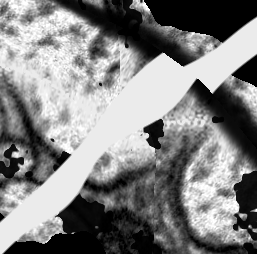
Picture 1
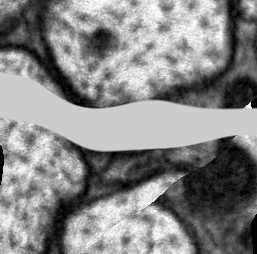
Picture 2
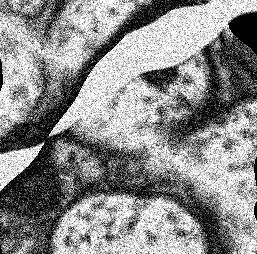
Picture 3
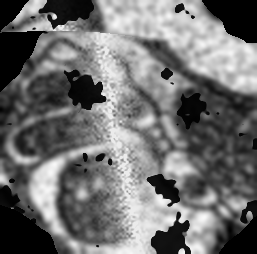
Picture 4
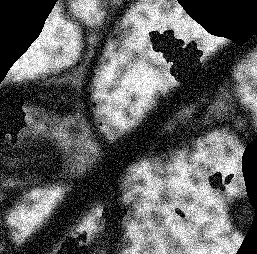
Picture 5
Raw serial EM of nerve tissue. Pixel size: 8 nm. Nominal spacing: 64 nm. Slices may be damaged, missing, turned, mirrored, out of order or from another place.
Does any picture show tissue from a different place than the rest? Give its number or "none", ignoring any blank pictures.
4

